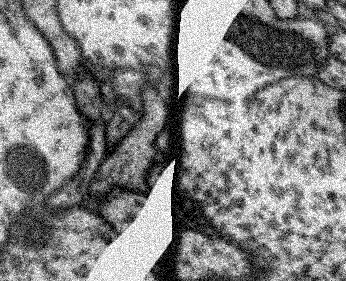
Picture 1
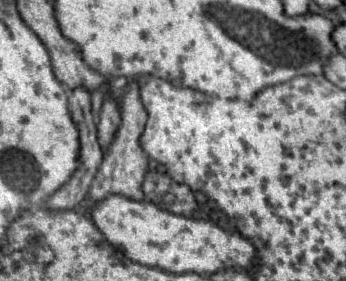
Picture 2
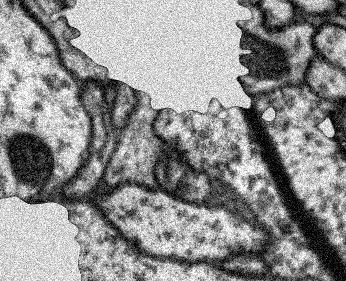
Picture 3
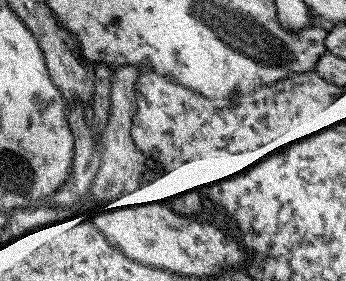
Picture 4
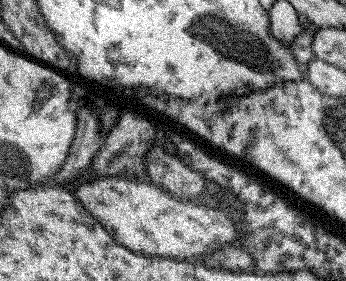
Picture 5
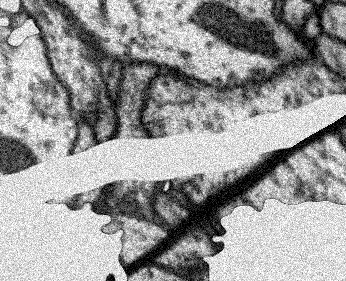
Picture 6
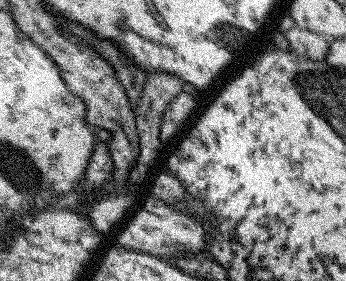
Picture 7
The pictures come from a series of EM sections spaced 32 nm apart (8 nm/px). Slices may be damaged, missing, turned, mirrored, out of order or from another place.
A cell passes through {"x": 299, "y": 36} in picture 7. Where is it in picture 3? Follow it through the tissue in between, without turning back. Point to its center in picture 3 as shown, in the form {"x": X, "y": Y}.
{"x": 327, "y": 81}

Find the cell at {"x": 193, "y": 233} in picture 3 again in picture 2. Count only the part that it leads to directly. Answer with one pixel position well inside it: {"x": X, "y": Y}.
{"x": 144, "y": 233}

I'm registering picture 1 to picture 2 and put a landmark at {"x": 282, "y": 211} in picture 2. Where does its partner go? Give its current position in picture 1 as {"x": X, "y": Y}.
{"x": 277, "y": 223}

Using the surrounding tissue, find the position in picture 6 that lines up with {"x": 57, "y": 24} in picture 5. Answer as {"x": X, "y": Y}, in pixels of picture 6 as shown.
{"x": 67, "y": 4}

